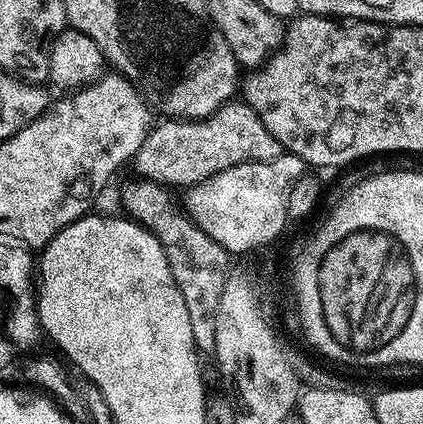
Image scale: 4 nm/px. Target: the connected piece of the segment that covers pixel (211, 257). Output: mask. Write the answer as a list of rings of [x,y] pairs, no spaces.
[[[134,180],[123,189],[122,212],[130,220],[144,225],[161,243],[169,259],[169,271],[185,298],[186,309],[189,310],[189,324],[193,326],[195,348],[199,351],[214,350],[215,312],[217,303],[221,303],[221,291],[229,279],[229,254],[191,222],[184,210],[171,199],[172,190],[168,186],[159,185],[156,181]]]

